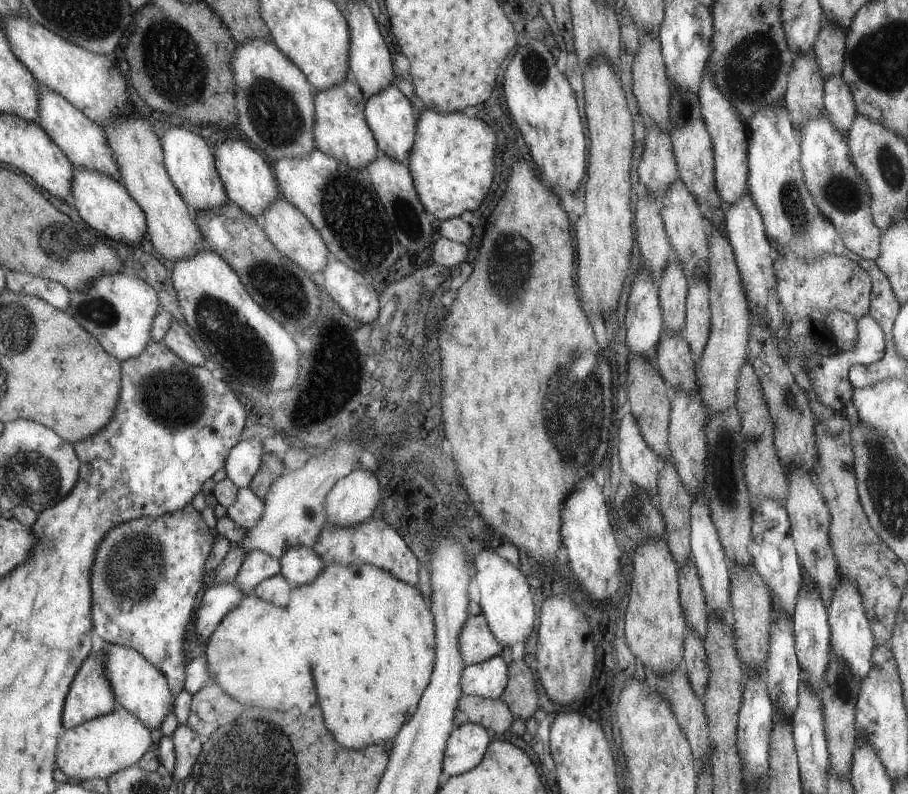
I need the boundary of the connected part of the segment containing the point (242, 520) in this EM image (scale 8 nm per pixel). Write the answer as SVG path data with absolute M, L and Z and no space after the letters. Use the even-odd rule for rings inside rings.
M248 486L239 487L235 500L225 510L225 516L242 529L248 529L257 522L262 510L262 500L254 492Z

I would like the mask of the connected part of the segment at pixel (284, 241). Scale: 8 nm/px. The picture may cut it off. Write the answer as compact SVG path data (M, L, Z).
M284 198L270 203L262 215L264 233L268 235L273 246L276 246L281 254L292 259L297 266L301 266L303 270L309 271L311 274L321 274L327 264L328 247L320 232L309 222L309 219L305 218L305 215L301 214L297 207Z

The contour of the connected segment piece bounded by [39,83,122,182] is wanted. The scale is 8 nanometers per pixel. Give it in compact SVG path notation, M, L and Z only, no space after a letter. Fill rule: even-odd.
M42 83L40 86L39 122L45 132L65 151L65 154L68 154L75 167L94 170L121 182L122 174L117 154L112 149L103 126L90 119L62 94Z

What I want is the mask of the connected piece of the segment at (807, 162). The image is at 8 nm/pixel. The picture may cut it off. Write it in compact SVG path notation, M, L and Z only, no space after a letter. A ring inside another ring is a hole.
M825 114L808 121L797 132L800 166L809 194L821 214L835 227L844 245L861 258L874 261L880 256L880 233L871 213L871 194L853 166L845 133L836 131Z

